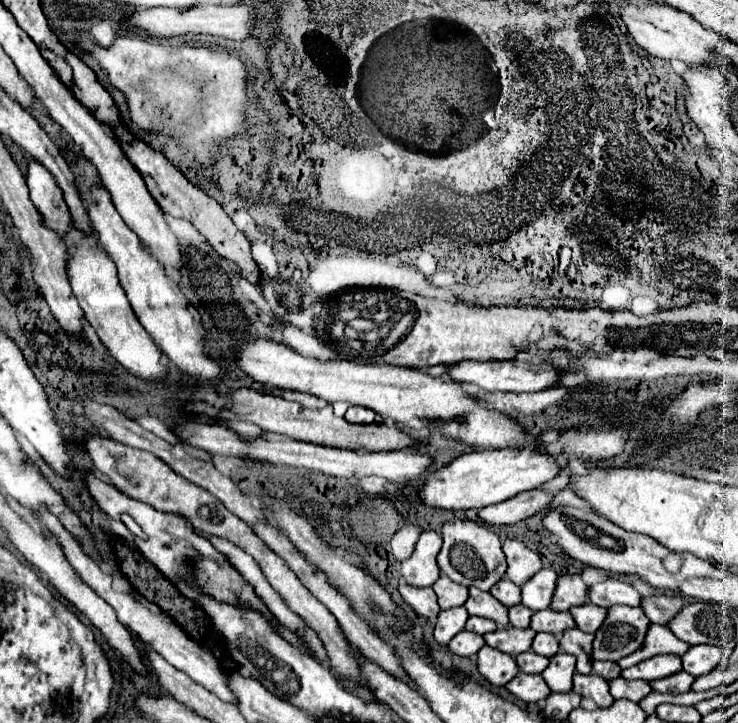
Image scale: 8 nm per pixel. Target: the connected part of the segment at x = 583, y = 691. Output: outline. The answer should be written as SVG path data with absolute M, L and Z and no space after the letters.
M575 673L573 675L573 691L581 697L593 699L597 703L597 707L611 707L615 701L609 693L609 683L603 677L599 677L597 673L589 673L589 675Z

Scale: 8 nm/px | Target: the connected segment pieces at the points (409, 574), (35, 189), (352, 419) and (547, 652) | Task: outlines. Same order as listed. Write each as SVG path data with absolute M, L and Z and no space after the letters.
M423 531L415 545L413 555L401 563L401 573L409 585L429 587L439 579L439 565L437 565L439 549L441 549L441 537L435 531Z
M29 159L29 169L25 179L27 179L31 201L35 203L37 211L45 217L45 223L53 231L65 233L65 225L69 223L71 215L63 199L63 193L55 183L55 177L49 173L47 167L37 165L35 159Z
M349 407L345 413L345 419L349 423L373 423L373 421L381 423L381 417L367 407Z
M537 633L535 639L533 639L531 649L533 649L537 655L553 657L553 655L559 651L559 641L557 641L557 637L551 635L551 633Z

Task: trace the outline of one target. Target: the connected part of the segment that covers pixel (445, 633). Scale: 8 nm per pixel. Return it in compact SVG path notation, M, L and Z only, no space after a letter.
M453 607L449 611L441 611L437 625L435 625L435 641L441 645L449 645L449 641L459 631L463 631L467 617L469 617L469 613L465 607Z

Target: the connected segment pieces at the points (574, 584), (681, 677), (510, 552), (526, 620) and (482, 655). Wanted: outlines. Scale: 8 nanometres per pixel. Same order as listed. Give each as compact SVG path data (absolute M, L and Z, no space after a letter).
M577 573L561 575L557 581L551 609L553 611L569 611L571 607L587 603L587 597L589 597L589 587L583 583L583 579Z
M683 671L683 673L675 673L673 677L649 681L649 685L653 691L659 691L659 693L687 693L687 691L691 691L693 681L695 681L695 677Z
M507 539L503 543L503 553L507 557L507 577L509 581L513 581L515 585L523 585L529 581L529 577L533 577L533 573L541 571L541 559L537 553L533 553L531 549L527 549L521 541L515 539Z
M515 605L509 609L509 621L513 627L527 629L531 625L531 617L533 617L533 611L527 609L525 605Z
M485 645L479 651L477 667L479 667L479 673L495 687L507 685L519 673L517 663L511 655L505 655L499 649L493 649L489 645Z

